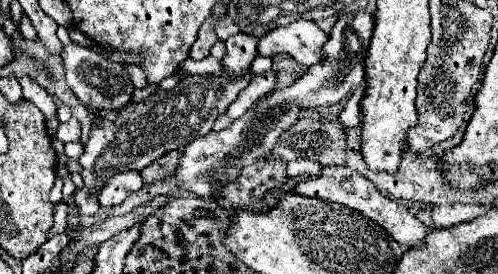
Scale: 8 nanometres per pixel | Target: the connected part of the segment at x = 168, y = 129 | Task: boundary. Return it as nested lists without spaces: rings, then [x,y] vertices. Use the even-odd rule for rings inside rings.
[[[223,73],[201,77],[189,75],[169,91],[157,91],[137,105],[129,103],[119,111],[119,119],[115,123],[101,119],[101,123],[91,129],[91,139],[79,159],[83,165],[81,177],[85,185],[77,189],[73,197],[81,215],[95,215],[99,211],[99,187],[103,187],[115,173],[141,171],[161,155],[189,145],[195,141],[195,137],[207,135],[213,127],[213,121],[227,111],[227,105],[231,105],[231,101],[235,101],[235,97],[249,85],[251,77],[253,73],[239,77],[239,81],[227,81]]]

